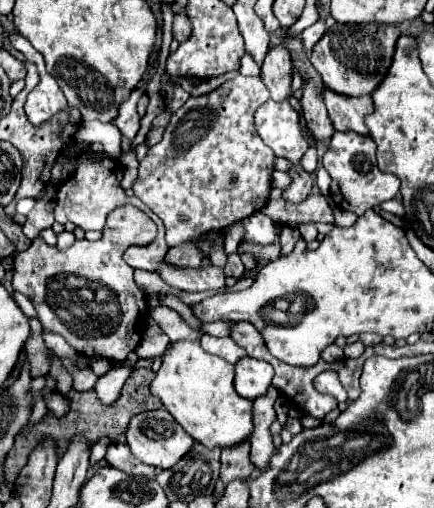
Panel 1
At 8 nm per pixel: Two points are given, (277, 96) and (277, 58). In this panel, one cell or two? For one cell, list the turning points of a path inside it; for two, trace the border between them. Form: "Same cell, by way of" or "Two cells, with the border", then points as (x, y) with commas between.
Same cell, by way of (276, 77)

